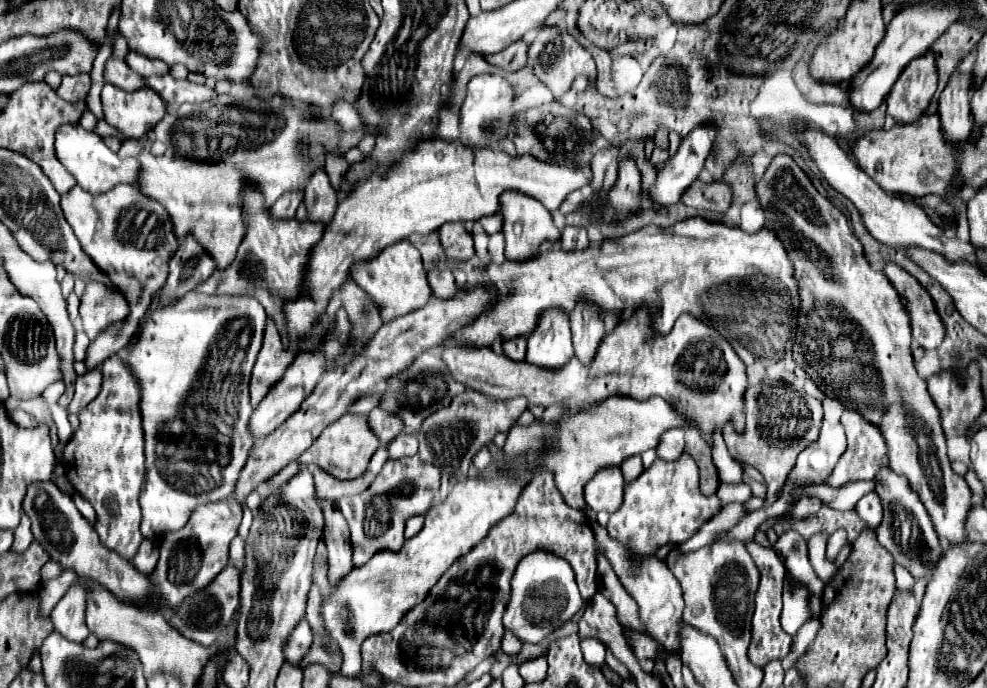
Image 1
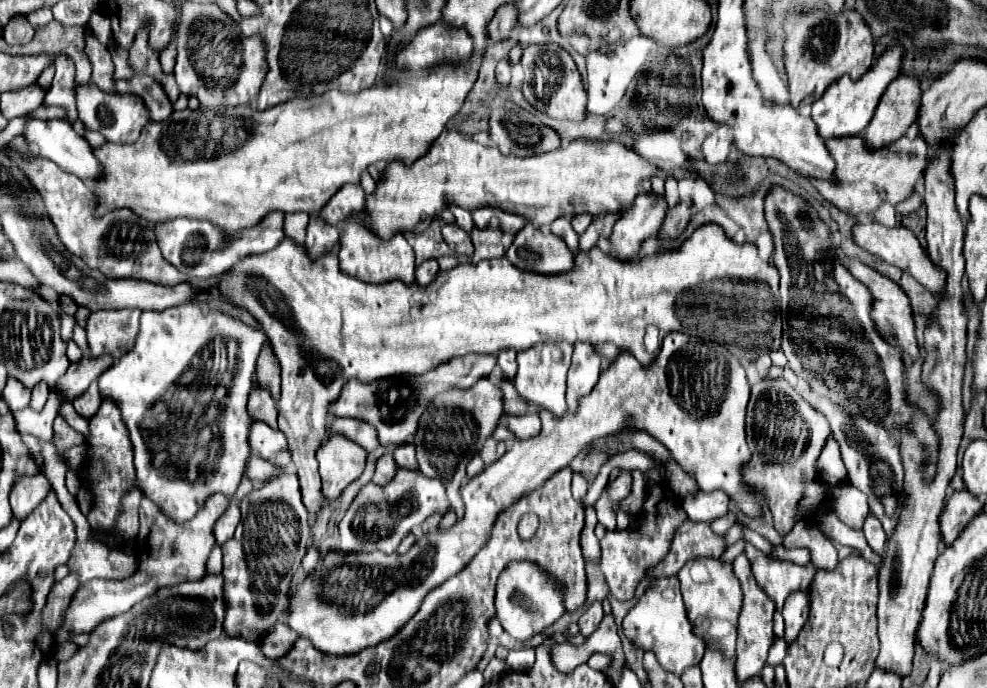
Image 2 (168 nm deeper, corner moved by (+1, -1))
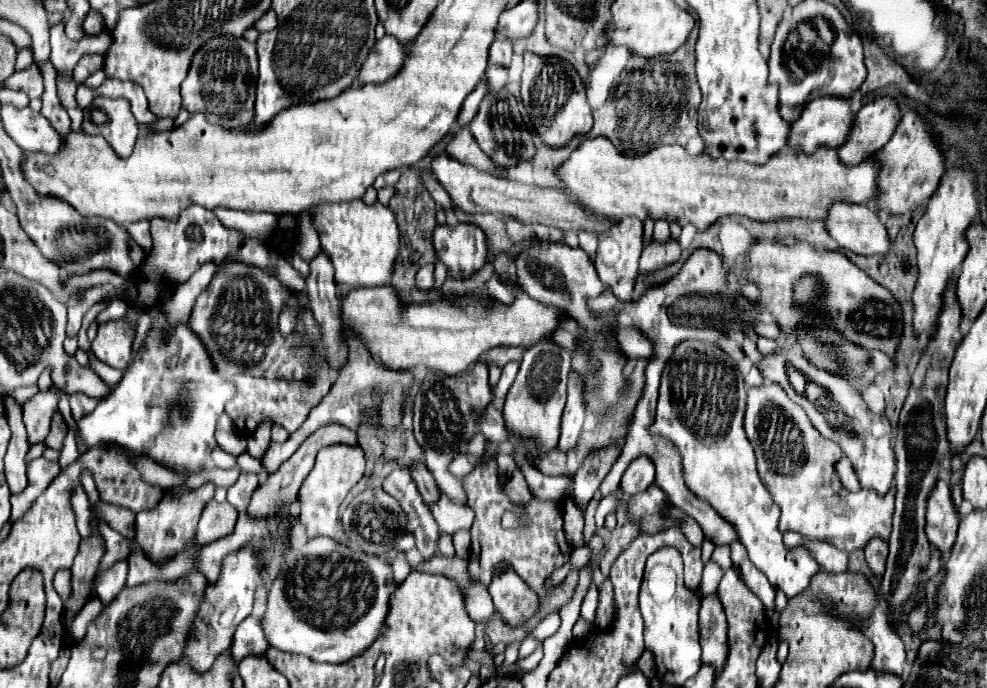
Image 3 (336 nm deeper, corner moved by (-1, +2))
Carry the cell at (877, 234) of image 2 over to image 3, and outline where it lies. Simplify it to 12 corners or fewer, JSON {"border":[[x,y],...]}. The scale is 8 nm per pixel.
{"border":[[833,204],[825,228],[843,250],[887,254],[885,226],[865,204]]}

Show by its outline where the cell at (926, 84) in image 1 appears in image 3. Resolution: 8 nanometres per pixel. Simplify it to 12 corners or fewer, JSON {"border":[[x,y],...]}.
{"border":[[891,98],[863,104],[837,150],[857,166],[893,136],[901,112]]}

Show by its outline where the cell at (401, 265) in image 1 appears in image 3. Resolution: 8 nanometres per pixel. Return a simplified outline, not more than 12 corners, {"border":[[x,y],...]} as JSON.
{"border":[[381,202],[317,204],[309,214],[339,296],[381,286],[399,254]]}

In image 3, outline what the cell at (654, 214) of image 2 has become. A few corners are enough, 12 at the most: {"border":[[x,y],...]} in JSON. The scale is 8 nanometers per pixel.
{"border":[[625,218],[599,236],[595,270],[621,302],[631,300],[643,222]]}

